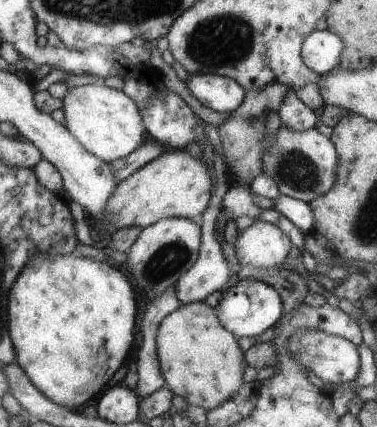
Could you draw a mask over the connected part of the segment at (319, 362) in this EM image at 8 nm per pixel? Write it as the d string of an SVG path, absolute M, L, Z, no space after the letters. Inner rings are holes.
M308 330L304 334L292 336L288 342L287 350L298 356L298 362L306 369L311 370L320 380L329 384L344 384L356 378L358 374L357 346L344 337L331 335L318 330ZM298 345L298 348L297 348Z

